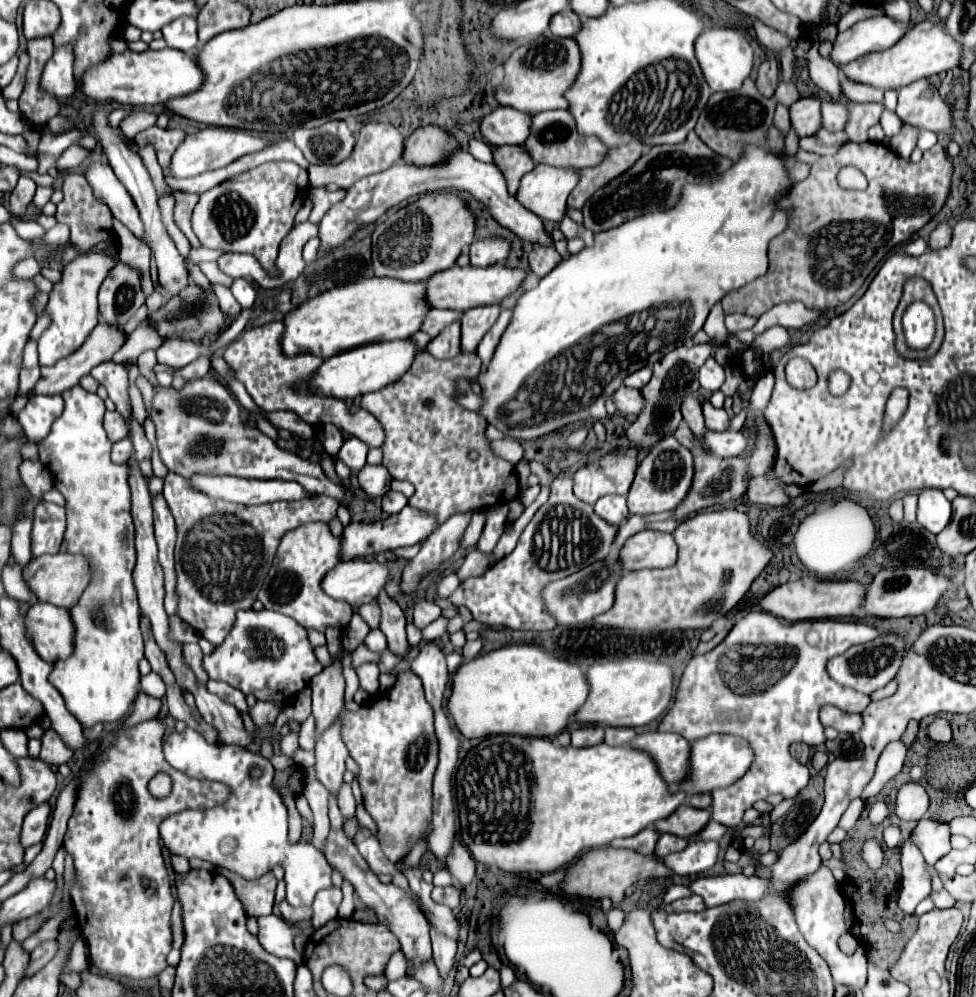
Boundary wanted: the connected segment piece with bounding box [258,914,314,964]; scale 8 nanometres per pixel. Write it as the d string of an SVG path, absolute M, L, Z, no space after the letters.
M262 916L258 918L258 940L260 944L276 956L284 956L294 960L296 964L302 962L302 956L294 950L294 938L296 936L310 936L314 932L314 928L294 928L294 924L288 924L284 918L280 916Z

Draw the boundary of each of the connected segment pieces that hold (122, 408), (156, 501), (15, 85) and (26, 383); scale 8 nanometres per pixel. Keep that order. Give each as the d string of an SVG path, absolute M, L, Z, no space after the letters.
M104 362L92 370L92 376L108 390L110 400L116 404L116 410L124 416L124 422L128 426L128 438L130 432L130 420L132 420L132 408L130 408L130 396L128 396L128 370L124 364Z
M162 496L152 498L154 506L154 536L158 544L158 560L164 570L166 580L166 612L176 616L178 594L176 594L176 572L174 572L174 544L176 544L176 524Z
M20 54L20 64L18 64L18 72L14 76L14 80L2 90L2 98L8 100L18 100L22 94L22 86L24 86L24 76L26 76L26 68L28 68L28 54Z
M24 368L20 372L20 392L28 392L34 388L34 384L38 382L40 378L40 368Z

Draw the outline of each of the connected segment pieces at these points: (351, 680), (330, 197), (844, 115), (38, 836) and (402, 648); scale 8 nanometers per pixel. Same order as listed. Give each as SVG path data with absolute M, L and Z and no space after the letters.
M347 653L342 659L343 676L346 682L345 702L353 699L355 692L360 688L360 683L356 671L351 665L351 653Z
M316 188L316 190L314 190L314 208L312 208L312 214L310 214L310 222L320 224L320 220L324 218L324 214L326 214L334 204L338 204L340 200L344 200L344 196L346 196L344 190L326 192L324 188Z
M824 102L822 104L822 126L830 132L840 132L848 124L848 108L844 102Z
M44 802L44 804L36 806L32 812L28 812L28 816L24 818L22 834L20 834L22 848L30 848L30 846L44 840L46 828L48 828L48 816L50 816L50 804L48 802Z
M380 592L380 596L376 598L380 608L382 608L382 624L380 630L384 632L386 640L388 640L388 650L394 652L398 658L408 660L408 652L410 652L410 644L406 640L406 618L404 612L400 610L400 606L388 598L386 592Z

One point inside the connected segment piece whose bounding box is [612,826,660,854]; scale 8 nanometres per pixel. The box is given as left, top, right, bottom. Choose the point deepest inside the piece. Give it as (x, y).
(644, 841)

